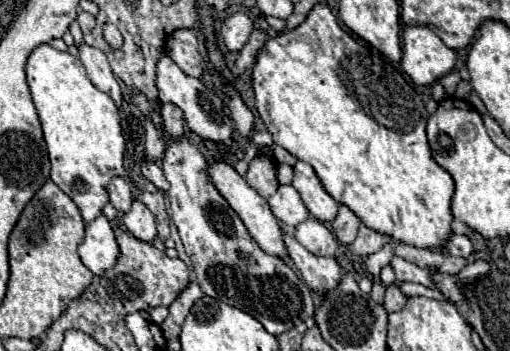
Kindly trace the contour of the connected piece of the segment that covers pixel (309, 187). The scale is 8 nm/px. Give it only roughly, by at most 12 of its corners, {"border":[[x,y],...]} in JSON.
{"border":[[294,166],[292,186],[308,212],[332,222],[340,204],[322,188],[314,168]]}

